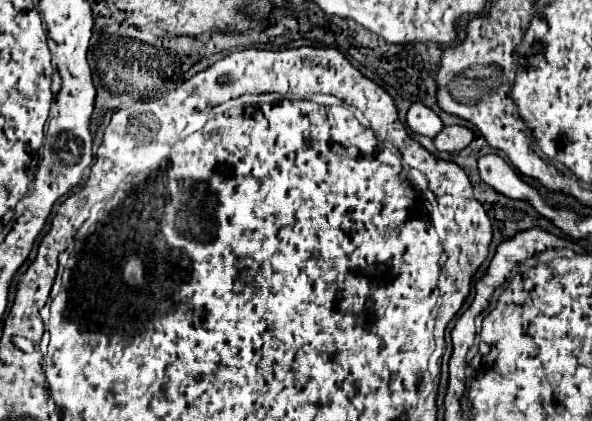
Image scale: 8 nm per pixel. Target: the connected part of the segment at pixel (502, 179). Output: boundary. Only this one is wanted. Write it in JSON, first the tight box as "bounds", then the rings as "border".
{"bounds":[477,155,553,219],"border":[[[483,155],[477,167],[479,167],[481,181],[485,181],[497,193],[509,199],[523,199],[531,203],[539,215],[553,219],[553,209],[549,207],[547,211],[547,205],[545,201],[541,201],[541,195],[531,185],[527,185],[517,173],[511,173],[511,167],[499,155]]]}

